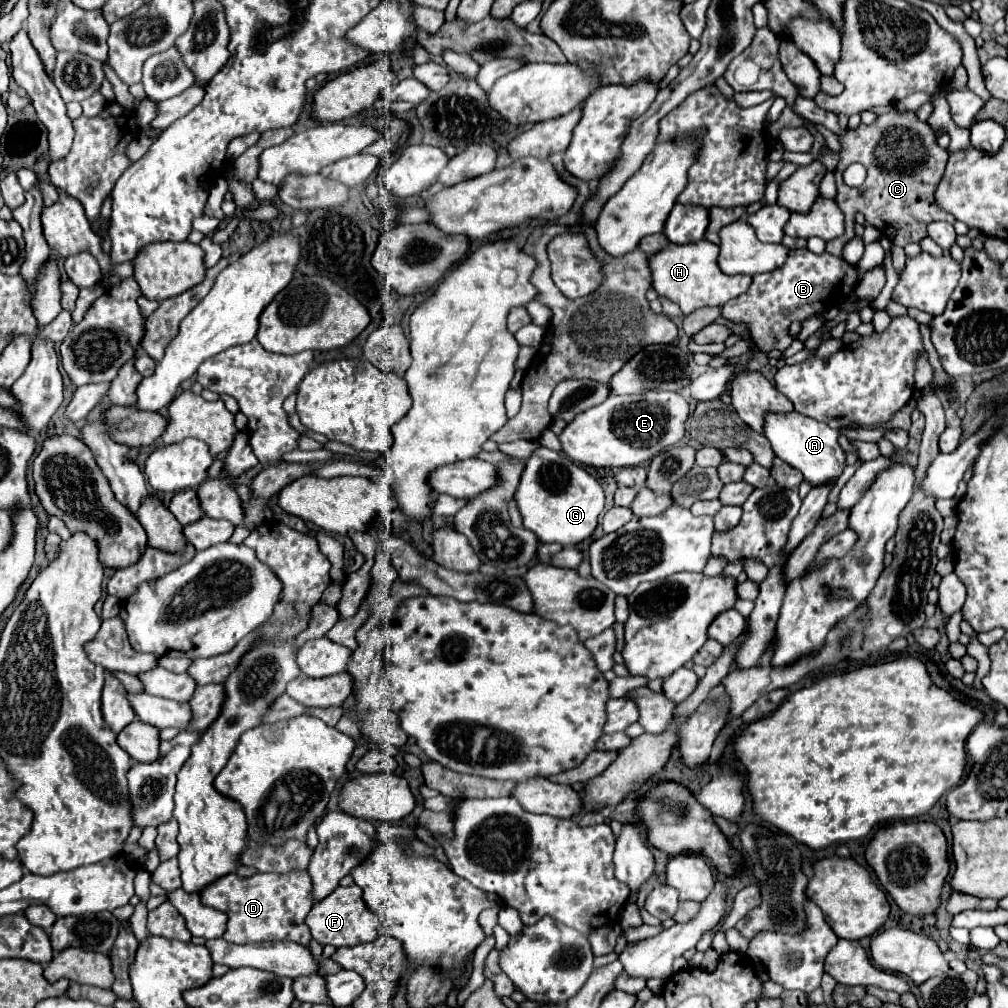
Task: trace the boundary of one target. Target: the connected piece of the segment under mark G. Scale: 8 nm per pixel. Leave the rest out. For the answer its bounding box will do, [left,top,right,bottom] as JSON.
[514,447,604,545]

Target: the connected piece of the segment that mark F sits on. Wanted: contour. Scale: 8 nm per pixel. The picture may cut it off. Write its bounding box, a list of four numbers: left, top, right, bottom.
[306,885,382,947]

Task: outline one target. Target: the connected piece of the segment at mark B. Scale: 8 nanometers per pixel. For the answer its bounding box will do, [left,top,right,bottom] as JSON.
[722,247,858,351]

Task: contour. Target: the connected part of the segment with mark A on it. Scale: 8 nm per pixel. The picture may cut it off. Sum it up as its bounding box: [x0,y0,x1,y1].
[764,413,844,485]

